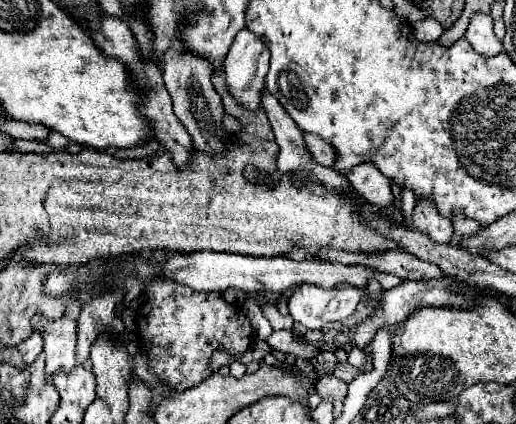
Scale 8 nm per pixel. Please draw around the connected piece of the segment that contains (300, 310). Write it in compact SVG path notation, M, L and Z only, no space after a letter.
M303 283L289 297L291 317L307 329L325 329L329 323L345 321L364 296L363 289L321 289Z

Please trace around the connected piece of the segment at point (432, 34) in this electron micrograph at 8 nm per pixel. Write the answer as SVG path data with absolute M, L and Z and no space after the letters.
M435 19L415 21L415 23L413 23L413 29L415 29L415 37L417 37L419 41L425 41L425 43L437 41L439 35L443 33L443 27L441 27L439 23L435 23Z

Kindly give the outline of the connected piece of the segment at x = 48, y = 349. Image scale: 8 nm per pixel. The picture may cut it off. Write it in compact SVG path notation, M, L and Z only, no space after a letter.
M37 313L35 329L43 331L43 351L47 355L45 373L51 377L57 369L71 371L77 363L77 321L61 317L49 321L45 315Z

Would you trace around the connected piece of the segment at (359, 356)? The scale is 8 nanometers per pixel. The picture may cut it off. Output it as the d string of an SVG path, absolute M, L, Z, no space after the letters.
M355 345L349 349L349 363L355 367L365 367L367 365L367 353L363 349L357 349Z

